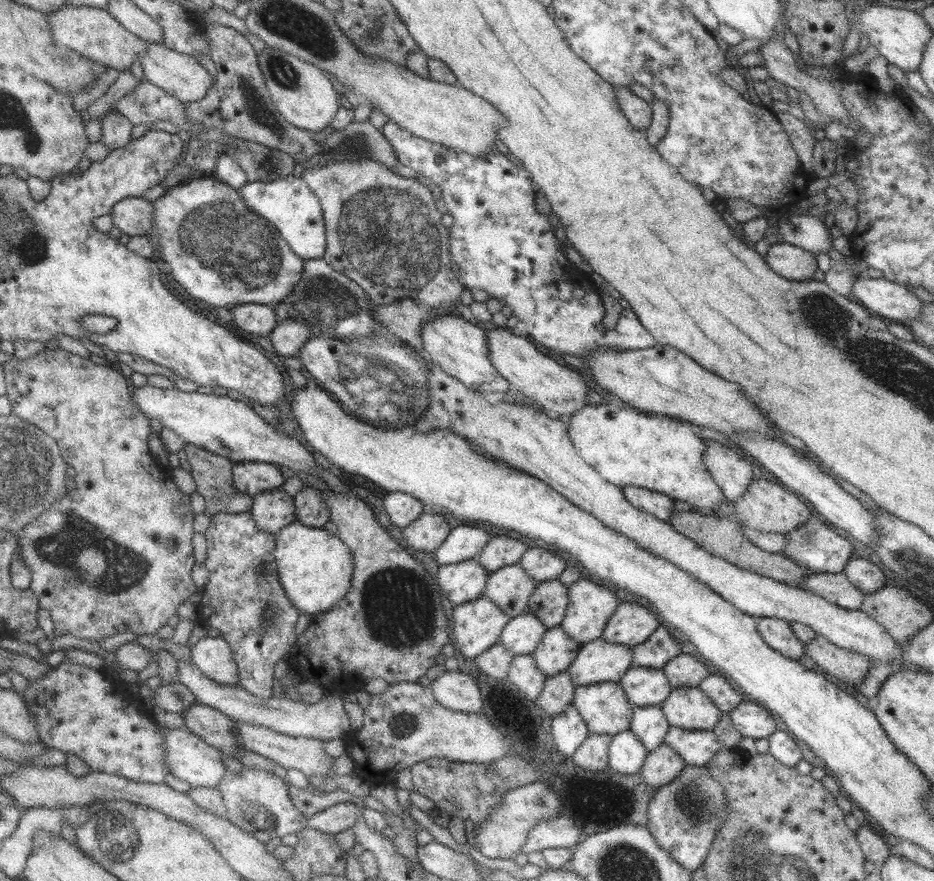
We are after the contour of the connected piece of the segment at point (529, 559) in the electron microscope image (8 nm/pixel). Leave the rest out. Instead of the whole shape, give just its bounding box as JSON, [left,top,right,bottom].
[519,547,571,583]

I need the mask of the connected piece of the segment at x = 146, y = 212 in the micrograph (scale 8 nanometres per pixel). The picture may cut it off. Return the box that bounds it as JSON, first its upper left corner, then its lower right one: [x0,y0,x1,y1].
[110,196,154,235]

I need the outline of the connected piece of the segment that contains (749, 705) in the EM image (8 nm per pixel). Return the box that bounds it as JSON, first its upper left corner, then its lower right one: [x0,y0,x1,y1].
[729,700,778,739]

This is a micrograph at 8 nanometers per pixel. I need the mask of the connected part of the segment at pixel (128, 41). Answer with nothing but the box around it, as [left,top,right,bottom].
[47,3,149,71]

